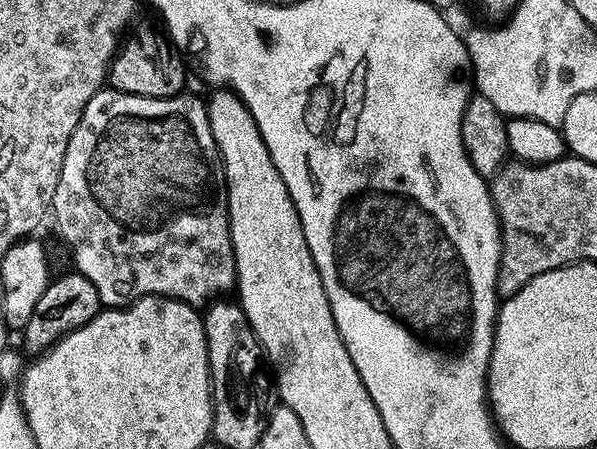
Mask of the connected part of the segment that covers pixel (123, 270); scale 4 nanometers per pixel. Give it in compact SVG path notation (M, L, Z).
M101 89L94 97L90 97L70 137L70 145L66 145L66 153L62 157L62 173L54 189L50 215L51 218L56 218L56 227L60 230L60 235L72 250L72 259L76 262L73 263L75 270L84 275L86 281L94 285L94 289L98 289L98 297L105 308L126 307L135 299L141 299L147 295L165 295L200 309L217 297L227 296L224 294L235 288L236 262L228 224L228 189L224 186L224 167L220 164L220 154L216 148L214 133L207 127L208 109L205 100L195 99L188 94L179 93L163 99Z

